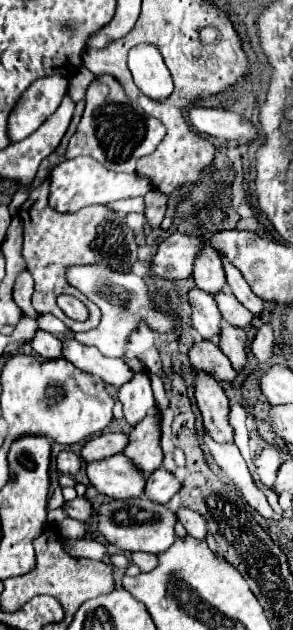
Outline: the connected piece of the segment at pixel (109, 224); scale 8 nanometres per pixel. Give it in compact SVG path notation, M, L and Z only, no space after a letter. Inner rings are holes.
M44 181L40 187L32 189L32 195L22 207L22 223L24 223L24 247L22 255L26 259L26 269L34 277L34 295L32 295L32 307L42 313L52 313L58 319L62 319L72 331L88 331L96 327L100 321L100 309L84 297L80 291L70 287L64 279L64 271L68 265L86 265L86 263L108 263L110 267L116 267L118 271L128 271L136 257L136 239L134 233L124 225L122 217L116 217L106 205L92 205L84 207L78 213L58 213L48 205L48 181ZM62 293L70 293L76 299L80 299L88 307L88 319L86 321L74 321L66 317L58 305L56 297Z

